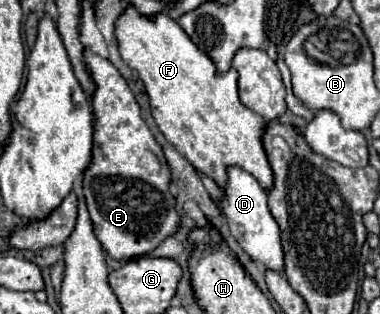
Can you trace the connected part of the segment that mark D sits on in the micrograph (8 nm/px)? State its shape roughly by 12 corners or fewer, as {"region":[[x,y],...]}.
{"region":[[240,166],[218,198],[250,258],[282,270],[280,230],[268,192]]}

